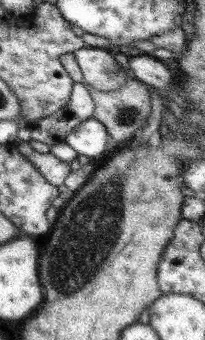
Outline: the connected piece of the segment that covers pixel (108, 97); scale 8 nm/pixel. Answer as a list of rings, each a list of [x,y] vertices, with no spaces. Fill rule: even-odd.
[[[127,70],[125,72],[128,77],[125,77],[123,85],[113,93],[103,93],[103,91],[97,91],[93,87],[86,86],[94,104],[92,117],[104,125],[106,132],[114,143],[128,141],[134,136],[134,132],[142,130],[150,112],[150,97],[147,87],[133,78]]]

